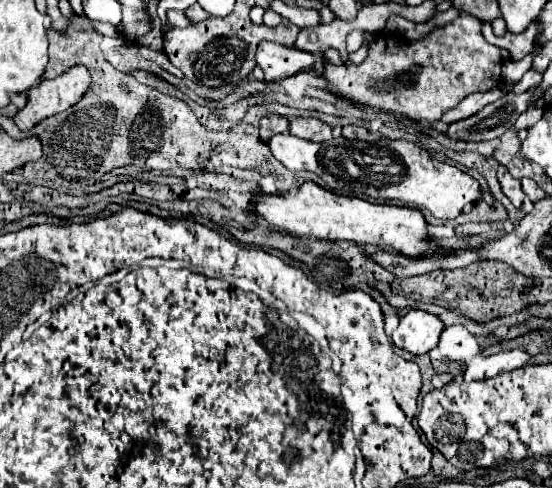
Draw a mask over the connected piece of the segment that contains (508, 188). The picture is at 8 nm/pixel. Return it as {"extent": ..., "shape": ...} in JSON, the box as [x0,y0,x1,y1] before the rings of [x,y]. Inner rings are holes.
{"extent":[497,167,525,209],"shape":[[[497,167],[497,181],[501,185],[501,191],[511,199],[511,203],[521,209],[521,203],[525,199],[523,191],[521,191],[521,181],[519,179],[511,179],[511,175],[507,175],[505,167]]]}

